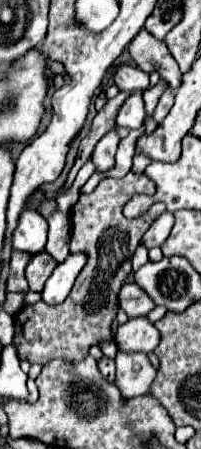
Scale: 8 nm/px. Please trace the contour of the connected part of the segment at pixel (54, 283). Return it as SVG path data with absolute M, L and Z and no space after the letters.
M70 254L66 258L66 262L58 264L52 272L52 276L46 280L46 286L42 290L42 300L46 304L62 304L66 300L66 296L72 290L72 284L76 280L76 276L80 274L80 270L86 264L86 256L84 254Z

